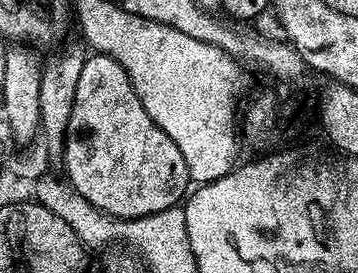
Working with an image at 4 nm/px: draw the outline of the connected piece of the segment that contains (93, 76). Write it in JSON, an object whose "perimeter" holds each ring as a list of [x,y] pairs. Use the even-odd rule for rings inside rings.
{"perimeter":[[[101,54],[91,55],[84,70],[80,70],[80,82],[76,82],[76,98],[72,102],[72,118],[68,118],[65,160],[64,176],[75,192],[88,198],[92,206],[125,220],[142,218],[181,205],[192,184],[184,154],[180,154],[176,142],[172,142],[172,138],[168,138],[168,134],[164,134],[164,130],[152,122],[124,66],[120,66],[120,62],[111,56]]]}

